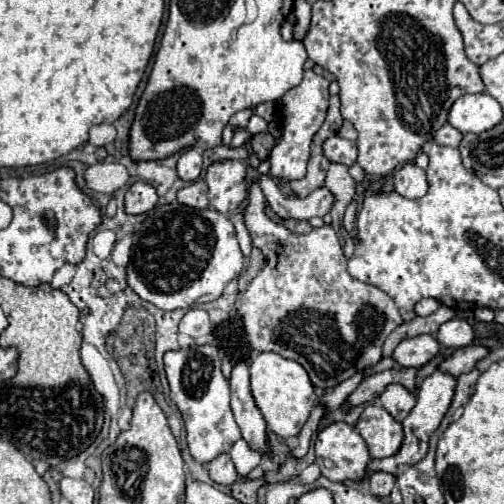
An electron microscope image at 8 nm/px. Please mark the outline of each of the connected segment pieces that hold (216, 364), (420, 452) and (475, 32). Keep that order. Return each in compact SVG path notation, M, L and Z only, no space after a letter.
M206 344L166 352L164 370L170 384L170 398L184 418L190 456L200 464L208 464L216 456L226 454L240 438L240 430L230 410L230 386L220 372L220 350Z
M436 370L432 372L422 384L420 384L420 390L418 390L418 402L416 406L412 408L412 412L404 418L402 426L404 426L404 442L402 442L402 448L396 456L392 458L384 458L384 460L374 460L370 462L370 472L374 470L384 470L384 472L390 472L390 474L396 474L396 466L398 464L416 464L418 460L422 460L426 456L426 450L428 450L428 440L432 436L432 432L440 426L444 414L448 412L450 408L450 402L454 398L454 390L456 390L456 376L448 374L448 372L442 372L442 370Z
M462 2L454 4L454 18L456 18L456 24L458 24L462 36L464 36L466 54L468 54L468 58L472 62L476 62L478 66L482 66L490 58L496 58L500 54L500 52L482 52L482 24L474 22L470 18L470 14L462 6Z

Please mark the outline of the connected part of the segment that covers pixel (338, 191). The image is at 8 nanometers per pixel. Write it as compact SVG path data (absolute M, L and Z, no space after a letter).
M332 162L330 164L330 170L326 174L326 182L324 186L332 192L334 196L334 204L332 204L332 228L336 230L338 238L340 238L340 244L342 244L342 250L344 250L344 256L346 258L352 258L352 252L354 252L354 244L352 244L352 236L348 236L342 228L342 216L344 216L344 210L346 206L352 202L354 198L354 186L356 182L352 180L352 176L348 174L348 168L342 166L342 164L336 164Z

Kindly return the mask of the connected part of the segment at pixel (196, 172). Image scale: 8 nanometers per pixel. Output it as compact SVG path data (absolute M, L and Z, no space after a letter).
M194 148L186 150L186 152L180 156L176 170L178 170L178 176L180 176L182 180L194 182L194 180L200 176L200 172L202 172L202 154L200 154L198 150L194 150Z

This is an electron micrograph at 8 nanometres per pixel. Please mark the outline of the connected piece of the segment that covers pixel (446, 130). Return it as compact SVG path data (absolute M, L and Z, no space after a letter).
M446 124L446 126L442 126L442 128L434 134L434 140L436 140L438 144L442 144L442 146L458 146L460 140L462 140L462 132L456 130L454 126Z

